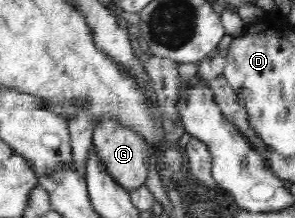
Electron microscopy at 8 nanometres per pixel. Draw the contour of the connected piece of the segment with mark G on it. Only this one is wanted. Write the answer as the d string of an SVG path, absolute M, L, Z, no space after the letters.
M104 119L95 125L92 141L94 156L121 188L131 192L145 186L150 171L149 153L146 152L145 140L138 137L137 133L119 127L119 123L111 119Z

